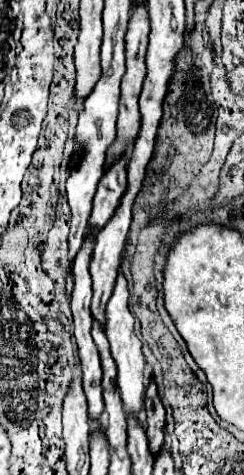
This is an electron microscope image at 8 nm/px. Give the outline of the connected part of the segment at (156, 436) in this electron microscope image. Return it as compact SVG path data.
M151 381L147 393L145 393L145 413L147 413L147 439L149 439L149 451L157 455L157 449L165 443L163 427L165 427L165 409L157 395L157 385Z

